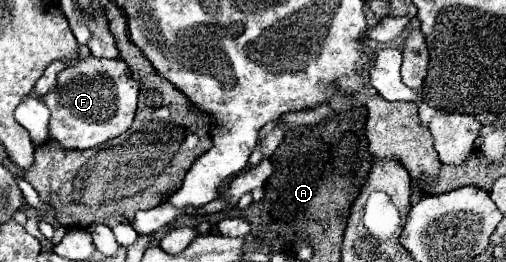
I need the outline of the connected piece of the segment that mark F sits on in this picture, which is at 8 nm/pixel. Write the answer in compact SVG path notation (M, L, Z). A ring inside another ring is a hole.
M86 58L72 60L72 64L58 74L56 90L44 96L50 108L50 138L60 142L62 148L92 148L110 138L120 136L132 126L140 84L128 74L122 60Z

